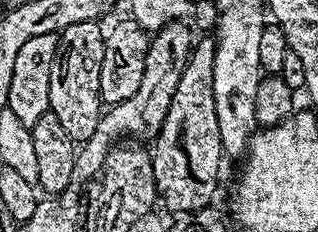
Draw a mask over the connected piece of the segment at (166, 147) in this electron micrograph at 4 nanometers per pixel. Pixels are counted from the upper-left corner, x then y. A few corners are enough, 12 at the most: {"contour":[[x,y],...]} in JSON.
{"contour":[[198,40],[151,145],[173,215],[212,206],[223,152],[212,40]]}

